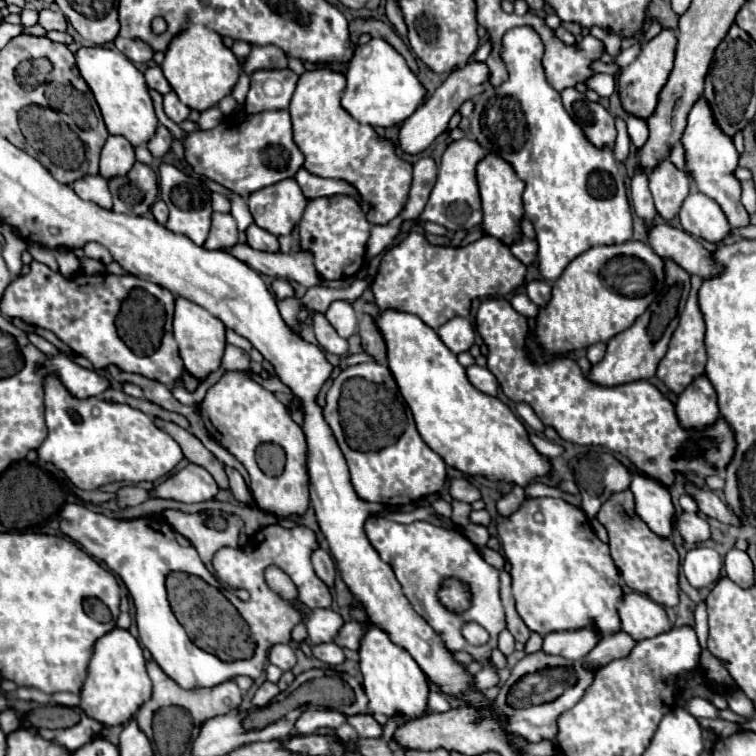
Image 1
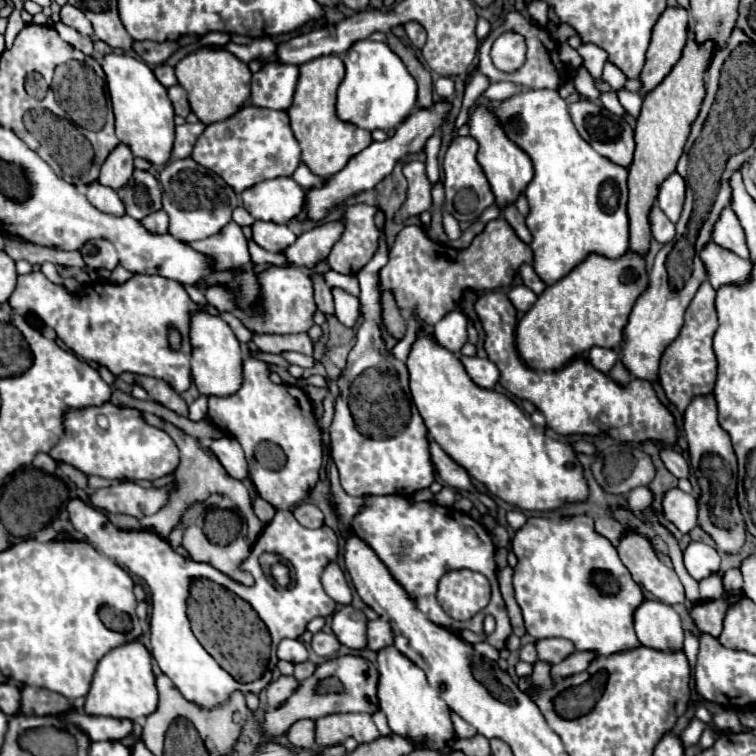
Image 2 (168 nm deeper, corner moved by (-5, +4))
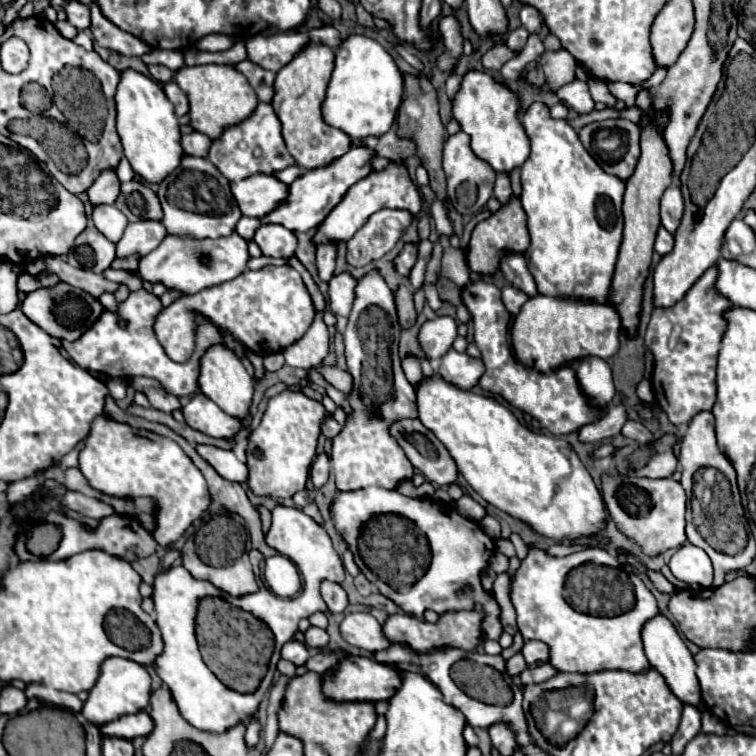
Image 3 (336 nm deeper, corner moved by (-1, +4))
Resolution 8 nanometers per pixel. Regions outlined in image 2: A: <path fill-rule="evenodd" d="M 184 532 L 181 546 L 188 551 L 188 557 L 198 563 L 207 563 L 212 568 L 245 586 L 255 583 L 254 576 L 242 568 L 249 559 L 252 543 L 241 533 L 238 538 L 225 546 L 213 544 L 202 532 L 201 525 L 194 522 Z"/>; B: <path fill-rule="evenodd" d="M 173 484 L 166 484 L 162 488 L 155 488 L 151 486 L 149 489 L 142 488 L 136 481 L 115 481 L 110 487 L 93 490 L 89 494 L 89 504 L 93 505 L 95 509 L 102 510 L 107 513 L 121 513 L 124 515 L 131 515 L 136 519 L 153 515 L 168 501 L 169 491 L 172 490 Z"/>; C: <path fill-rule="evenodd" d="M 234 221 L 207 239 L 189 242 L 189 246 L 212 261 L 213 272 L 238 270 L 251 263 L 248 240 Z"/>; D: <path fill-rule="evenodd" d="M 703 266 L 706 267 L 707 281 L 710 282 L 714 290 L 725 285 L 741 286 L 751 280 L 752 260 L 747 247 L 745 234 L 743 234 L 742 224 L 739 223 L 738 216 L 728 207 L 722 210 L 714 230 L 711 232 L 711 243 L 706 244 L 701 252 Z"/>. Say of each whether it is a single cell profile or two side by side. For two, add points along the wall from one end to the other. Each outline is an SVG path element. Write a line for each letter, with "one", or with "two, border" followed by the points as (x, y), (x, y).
A: one
B: one
C: one
D: two, border (711, 242), (715, 242), (749, 260)

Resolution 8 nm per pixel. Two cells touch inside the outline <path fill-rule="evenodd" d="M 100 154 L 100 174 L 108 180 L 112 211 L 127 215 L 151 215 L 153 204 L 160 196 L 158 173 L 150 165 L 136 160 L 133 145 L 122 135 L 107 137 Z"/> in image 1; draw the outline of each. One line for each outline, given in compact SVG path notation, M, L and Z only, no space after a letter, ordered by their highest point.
M122 135L107 137L100 154L100 174L104 179L124 176L136 162L133 145Z
M136 160L127 175L108 179L108 189L112 196L112 211L148 216L160 196L158 173L150 165Z

